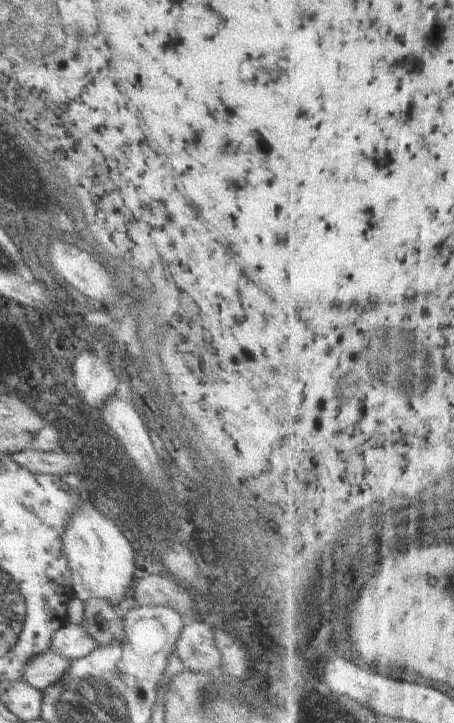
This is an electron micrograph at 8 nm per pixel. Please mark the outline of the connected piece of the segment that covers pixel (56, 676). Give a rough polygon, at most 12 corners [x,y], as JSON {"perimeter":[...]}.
{"perimeter":[[48,651],[27,663],[22,679],[42,692],[63,680],[70,659]]}

